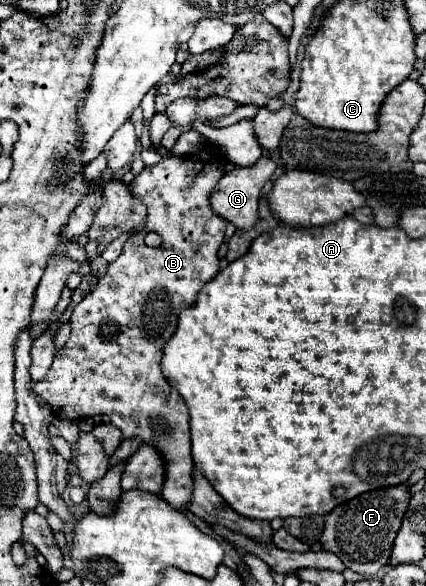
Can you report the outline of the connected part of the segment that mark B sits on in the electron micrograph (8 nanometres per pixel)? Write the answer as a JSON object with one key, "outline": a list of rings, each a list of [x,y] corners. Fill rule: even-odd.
{"outline":[[[206,144],[202,150],[180,156],[166,158],[154,166],[146,166],[130,184],[130,194],[146,204],[148,208],[148,224],[144,232],[126,240],[122,254],[110,262],[106,274],[98,280],[98,286],[74,306],[70,316],[72,334],[64,348],[56,354],[48,376],[32,384],[32,388],[42,396],[55,415],[62,419],[77,421],[95,415],[104,415],[122,432],[122,438],[140,438],[142,442],[154,446],[164,460],[164,488],[160,496],[180,512],[186,512],[192,490],[194,490],[194,460],[190,448],[190,432],[188,432],[188,408],[178,392],[166,384],[160,372],[160,358],[166,340],[174,334],[176,320],[182,308],[188,308],[194,300],[202,284],[212,280],[218,274],[218,246],[224,240],[226,220],[218,216],[210,206],[210,194],[226,174],[224,168],[230,162],[222,154],[222,150],[214,144]],[[146,232],[158,232],[162,244],[158,248],[150,248],[144,242]]]}

